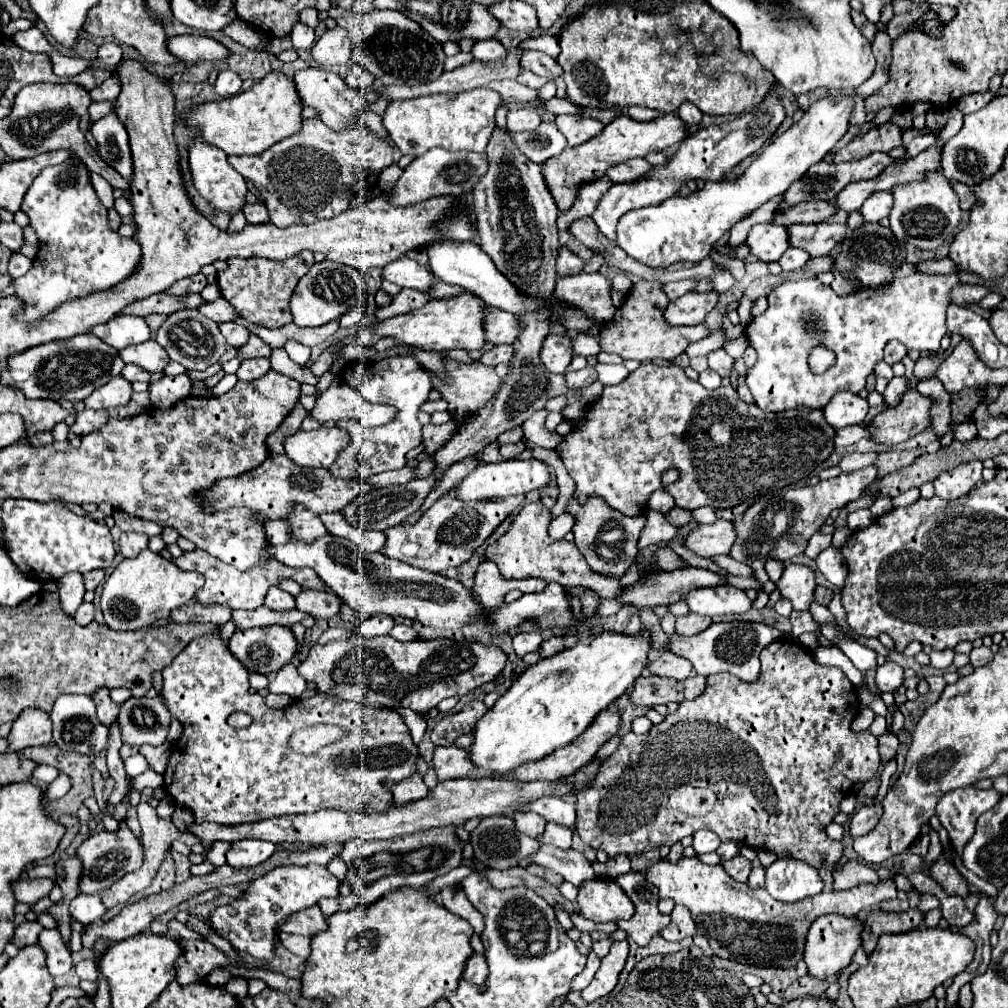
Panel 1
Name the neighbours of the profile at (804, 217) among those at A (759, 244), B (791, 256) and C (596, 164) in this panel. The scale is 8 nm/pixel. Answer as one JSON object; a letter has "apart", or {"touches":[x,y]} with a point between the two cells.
{"A":{"touches":[778,224]},"B":"apart","C":"apart"}

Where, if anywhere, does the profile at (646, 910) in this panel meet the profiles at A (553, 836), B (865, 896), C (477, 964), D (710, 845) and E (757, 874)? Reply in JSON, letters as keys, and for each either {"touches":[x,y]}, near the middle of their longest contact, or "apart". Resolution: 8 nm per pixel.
{"A":"apart","B":{"touches":[651,883]},"C":"apart","D":"apart","E":"apart"}

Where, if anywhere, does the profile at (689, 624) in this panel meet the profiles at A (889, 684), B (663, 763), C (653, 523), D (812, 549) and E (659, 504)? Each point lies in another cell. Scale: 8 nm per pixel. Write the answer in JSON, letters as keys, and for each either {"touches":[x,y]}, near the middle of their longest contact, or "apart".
{"A":"apart","B":"apart","C":"apart","D":"apart","E":"apart"}

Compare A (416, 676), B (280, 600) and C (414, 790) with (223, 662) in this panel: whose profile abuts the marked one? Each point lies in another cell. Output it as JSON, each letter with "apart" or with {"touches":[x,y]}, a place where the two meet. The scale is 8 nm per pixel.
{"A":{"touches":[354,701]},"B":"apart","C":{"touches":[395,781]}}

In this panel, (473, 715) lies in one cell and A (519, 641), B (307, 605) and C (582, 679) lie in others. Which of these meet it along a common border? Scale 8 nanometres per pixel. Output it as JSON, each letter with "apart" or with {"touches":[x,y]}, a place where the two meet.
{"A":"apart","B":"apart","C":{"touches":[479,720]}}

